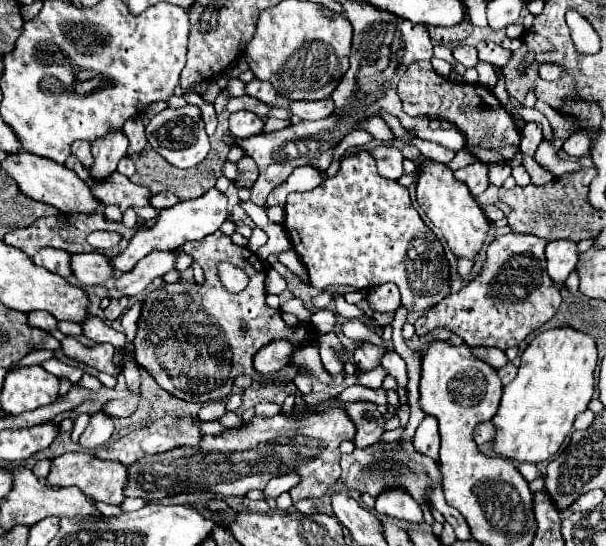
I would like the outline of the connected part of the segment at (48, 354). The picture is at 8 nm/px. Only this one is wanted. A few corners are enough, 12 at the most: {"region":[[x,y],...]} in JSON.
{"region":[[35,350],[27,354],[19,366],[41,364],[55,358],[51,350]]}

